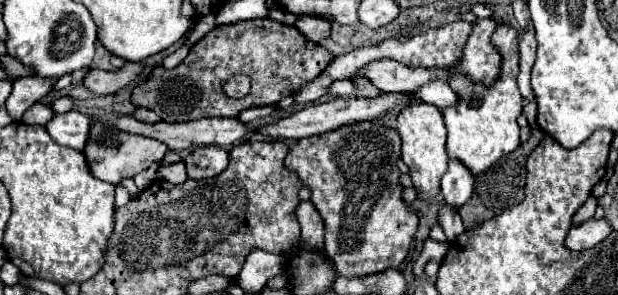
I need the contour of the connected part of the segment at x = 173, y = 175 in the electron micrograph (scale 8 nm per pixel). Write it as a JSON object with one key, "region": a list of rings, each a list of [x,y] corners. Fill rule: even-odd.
{"region":[[[176,162],[176,164],[164,166],[164,168],[160,168],[160,170],[156,172],[156,176],[158,176],[160,180],[170,182],[170,184],[182,184],[182,182],[186,182],[186,180],[188,180],[184,162]]]}

